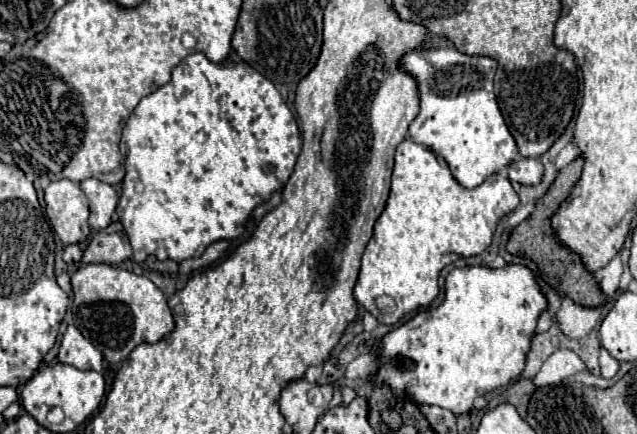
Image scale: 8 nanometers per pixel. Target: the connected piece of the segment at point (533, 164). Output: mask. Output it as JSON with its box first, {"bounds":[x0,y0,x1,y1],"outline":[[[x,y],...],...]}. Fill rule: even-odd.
{"bounds":[507,157,543,185],"outline":[[[517,157],[507,167],[507,175],[513,183],[539,185],[543,179],[543,163],[535,158]]]}

